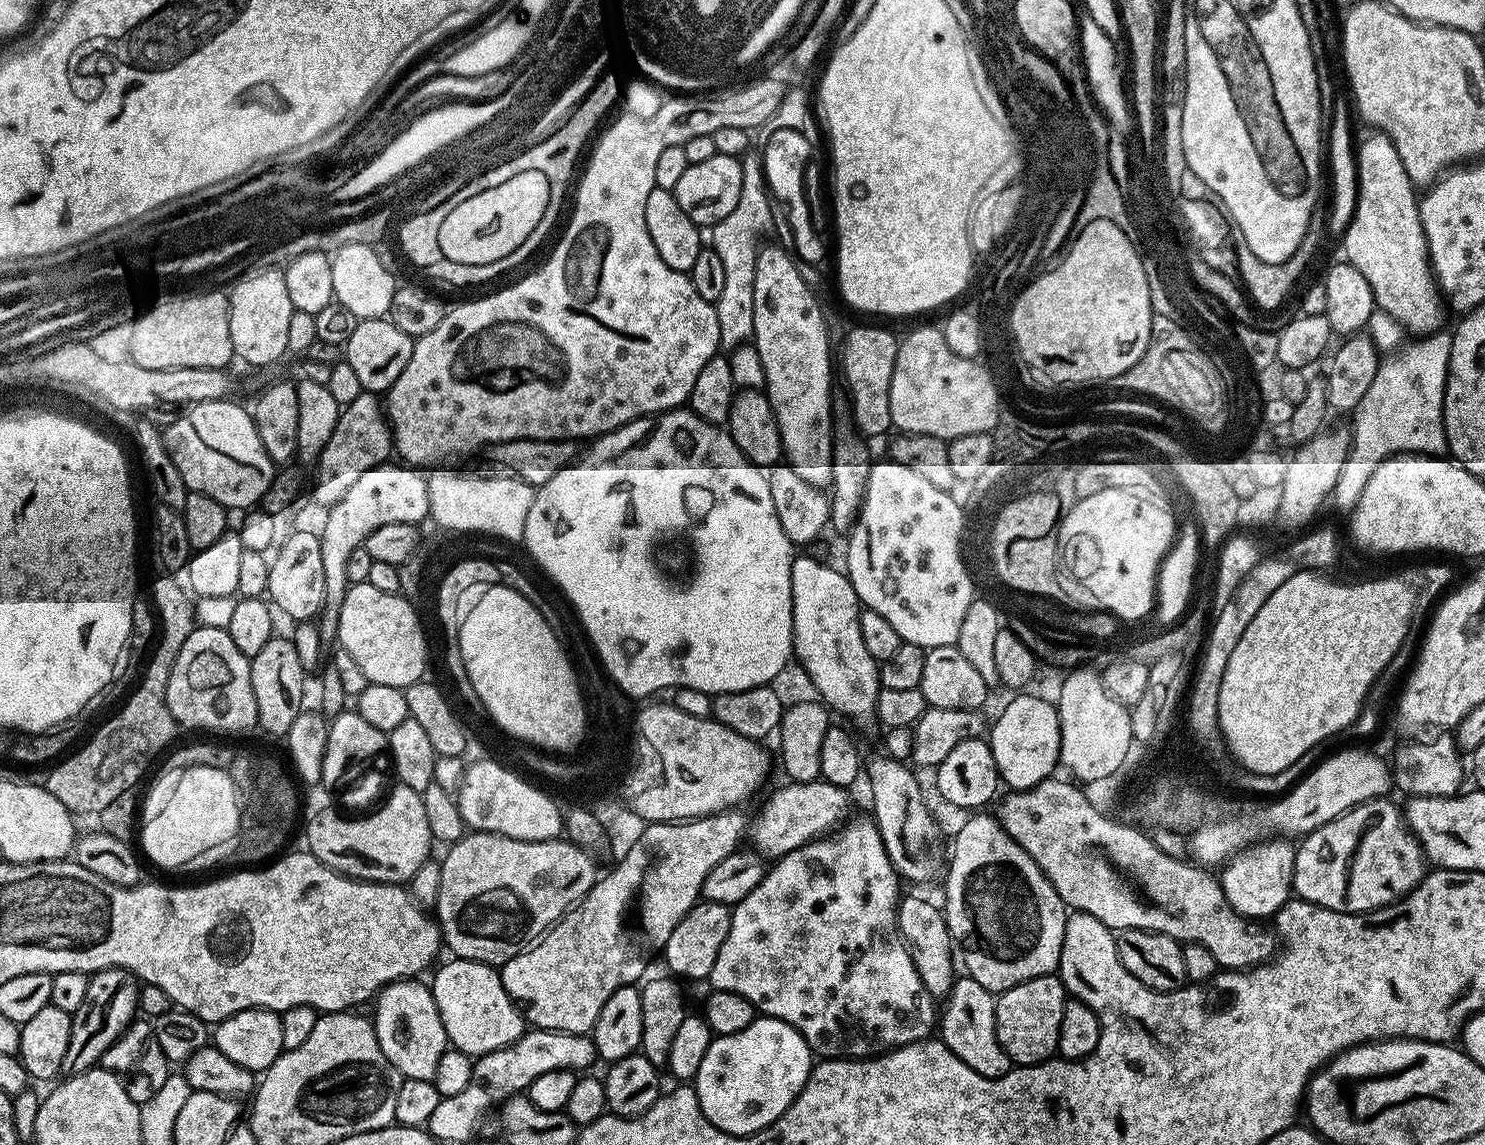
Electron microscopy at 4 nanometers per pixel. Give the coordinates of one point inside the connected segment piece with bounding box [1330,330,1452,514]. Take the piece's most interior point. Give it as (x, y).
(1403, 412)

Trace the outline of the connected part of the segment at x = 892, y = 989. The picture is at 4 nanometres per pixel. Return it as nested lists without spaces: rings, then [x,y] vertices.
[[[853,819],[845,823],[839,830],[812,840],[806,846],[798,846],[798,850],[790,850],[790,854],[779,857],[776,864],[765,871],[762,882],[742,898],[732,908],[732,925],[730,934],[726,934],[726,942],[722,942],[722,950],[718,950],[718,959],[714,962],[714,970],[710,970],[707,983],[718,992],[742,994],[755,1006],[757,1013],[773,1016],[798,1030],[802,1038],[812,1047],[813,1053],[820,1058],[871,1058],[877,1054],[913,1044],[919,1040],[927,1040],[933,1035],[934,1025],[938,1020],[938,1008],[934,1005],[934,997],[926,990],[922,978],[918,978],[918,970],[908,953],[908,946],[896,927],[896,906],[901,899],[901,877],[896,875],[896,868],[886,854],[886,846],[882,842],[882,834],[871,819]]]

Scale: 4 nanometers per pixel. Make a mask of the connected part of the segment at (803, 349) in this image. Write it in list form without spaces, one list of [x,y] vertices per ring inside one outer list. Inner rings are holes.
[[[779,246],[761,247],[756,254],[756,265],[754,266],[754,345],[758,354],[761,356],[762,369],[765,370],[765,382],[763,391],[768,393],[768,401],[774,410],[774,418],[778,422],[778,430],[782,438],[784,456],[787,463],[795,468],[796,472],[802,476],[805,482],[815,488],[827,489],[832,482],[832,446],[834,443],[834,415],[832,416],[832,372],[834,376],[834,352],[828,349],[828,328],[824,325],[824,314],[816,302],[816,296],[811,285],[802,280],[798,269],[795,266],[796,260],[791,251]]]

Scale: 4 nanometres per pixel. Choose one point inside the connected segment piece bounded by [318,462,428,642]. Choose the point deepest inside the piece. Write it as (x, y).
(384, 495)

